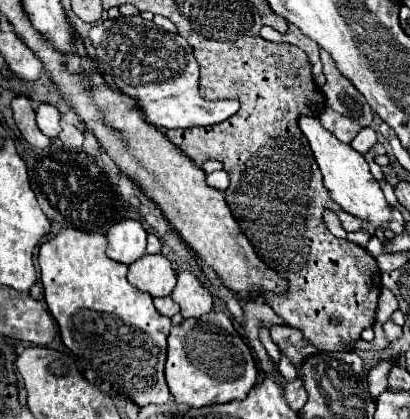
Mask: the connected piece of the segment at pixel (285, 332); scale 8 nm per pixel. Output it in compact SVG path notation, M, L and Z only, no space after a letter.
M285 324L271 326L271 338L291 358L295 368L301 364L301 358L307 358L317 352L317 348L307 344L307 340L303 338L303 334L297 328L291 328Z

